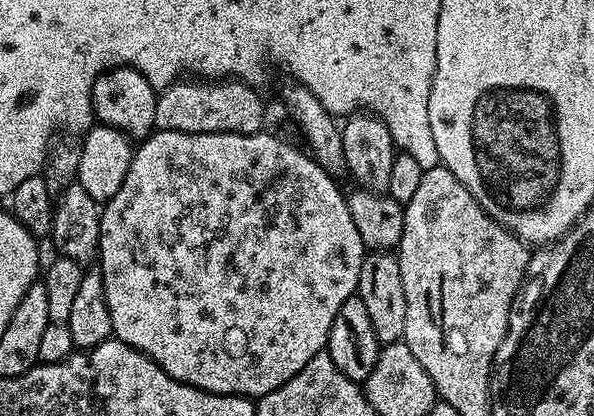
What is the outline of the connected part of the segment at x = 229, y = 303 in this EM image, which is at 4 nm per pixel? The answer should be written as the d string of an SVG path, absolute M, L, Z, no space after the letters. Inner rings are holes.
M159 129L151 133L135 148L134 158L128 167L128 175L124 175L124 183L120 183L120 191L116 191L116 195L112 195L112 199L101 206L102 218L100 219L100 239L98 240L96 261L101 268L102 278L104 279L104 297L108 299L108 315L112 315L113 336L119 341L128 343L136 351L151 357L165 373L172 375L172 379L197 389L203 389L209 393L219 393L229 397L257 399L268 395L272 391L276 391L276 387L288 383L288 379L292 379L292 375L296 375L296 371L300 371L300 367L304 367L304 363L308 363L308 359L312 359L312 355L325 350L326 340L332 331L332 323L336 319L336 311L340 311L340 307L344 307L344 303L348 298L357 294L360 263L365 259L368 252L365 243L360 239L360 231L356 231L356 223L352 223L352 215L346 206L347 194L338 190L338 187L340 187L339 182L334 180L333 177L329 177L324 168L316 164L309 152L303 151L301 153L296 146L289 145L288 142L281 141L280 138L273 137L272 134L266 132L185 133L184 131L164 131Z

